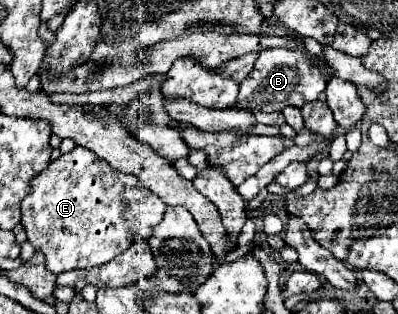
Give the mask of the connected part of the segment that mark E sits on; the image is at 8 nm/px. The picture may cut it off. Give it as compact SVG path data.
M75 147L71 153L51 161L49 167L31 181L31 187L33 191L21 203L21 223L25 225L27 239L33 247L45 253L47 269L53 273L89 269L111 261L135 241L135 233L139 229L155 227L167 209L167 205L145 185L141 185L137 177L115 171L85 147Z

